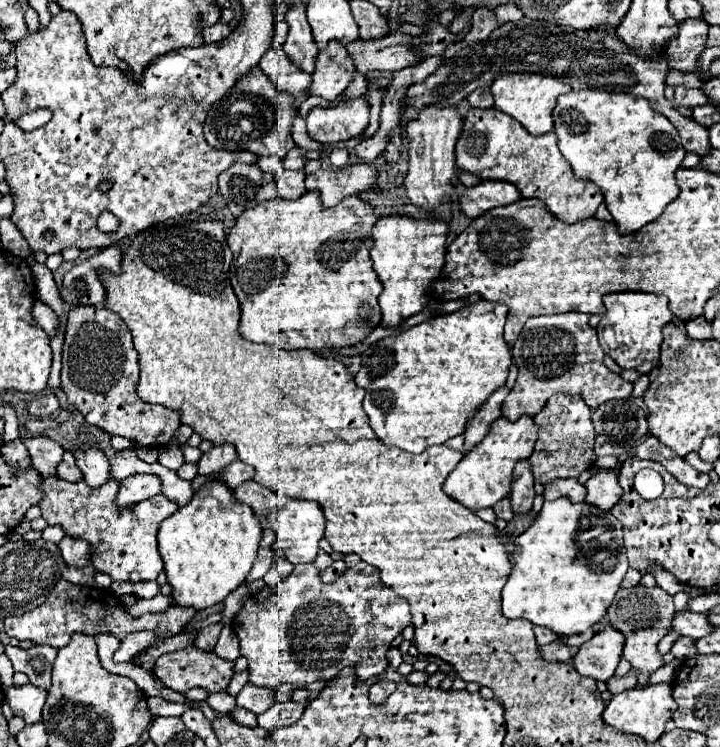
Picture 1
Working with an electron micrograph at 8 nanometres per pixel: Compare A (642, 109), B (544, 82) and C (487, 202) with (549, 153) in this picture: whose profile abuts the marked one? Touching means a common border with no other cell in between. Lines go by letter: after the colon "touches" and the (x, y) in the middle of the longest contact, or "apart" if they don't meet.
A: touches (574, 171)
B: touches (520, 123)
C: touches (506, 180)

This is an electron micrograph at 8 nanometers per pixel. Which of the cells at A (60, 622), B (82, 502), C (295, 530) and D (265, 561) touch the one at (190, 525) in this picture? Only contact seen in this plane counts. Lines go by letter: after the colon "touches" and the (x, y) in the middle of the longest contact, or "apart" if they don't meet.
A: touches (185, 607)
B: touches (157, 538)
C: touches (257, 517)
D: touches (252, 563)

